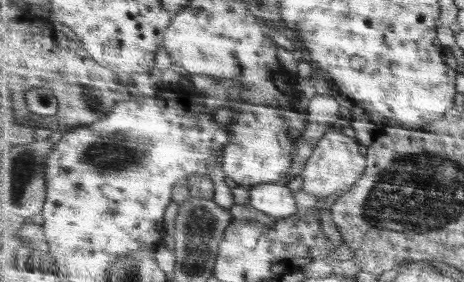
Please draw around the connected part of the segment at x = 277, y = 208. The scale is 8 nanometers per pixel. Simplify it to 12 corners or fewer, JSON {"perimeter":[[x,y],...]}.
{"perimeter":[[284,183],[251,186],[251,204],[274,219],[298,213]]}

